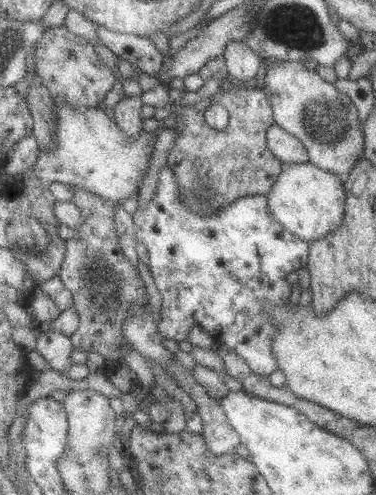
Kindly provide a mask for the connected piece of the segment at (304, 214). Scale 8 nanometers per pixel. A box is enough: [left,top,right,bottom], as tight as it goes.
[266,163,347,242]

